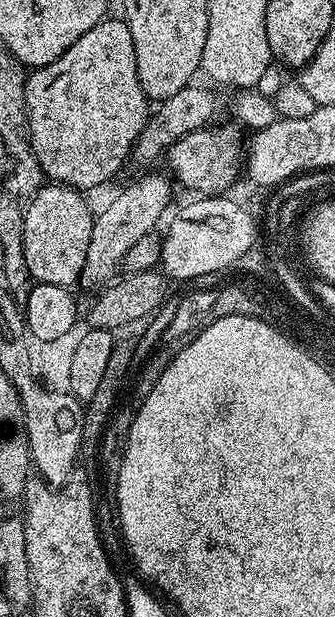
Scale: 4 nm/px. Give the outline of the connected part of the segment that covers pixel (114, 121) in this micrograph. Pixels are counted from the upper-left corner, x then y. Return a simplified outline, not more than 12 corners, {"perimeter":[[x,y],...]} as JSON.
{"perimeter":[[110,16],[29,71],[30,146],[89,192],[152,113]]}

